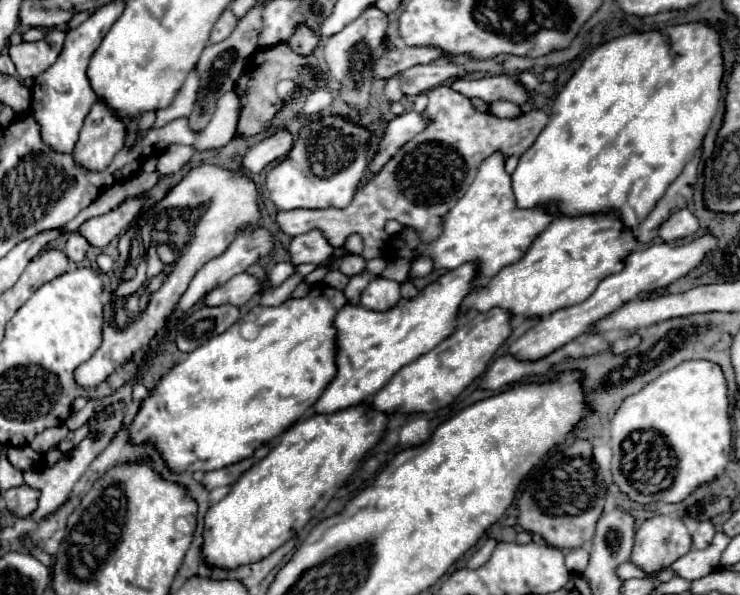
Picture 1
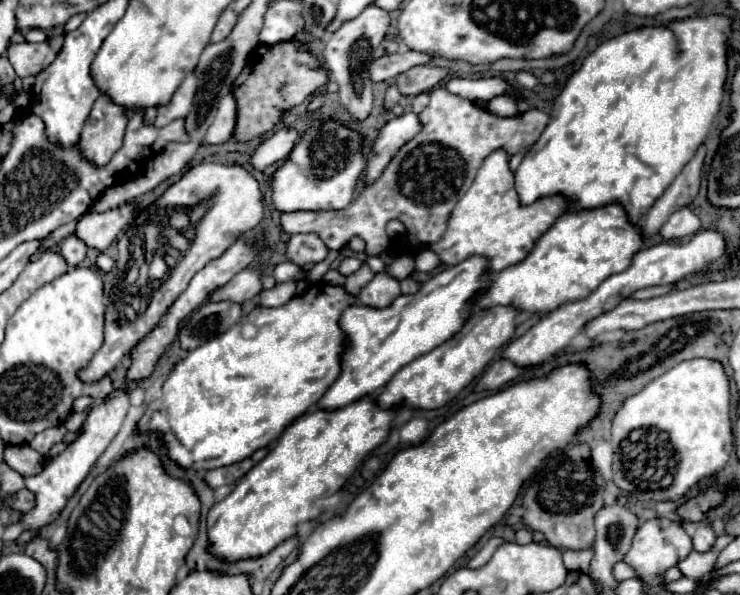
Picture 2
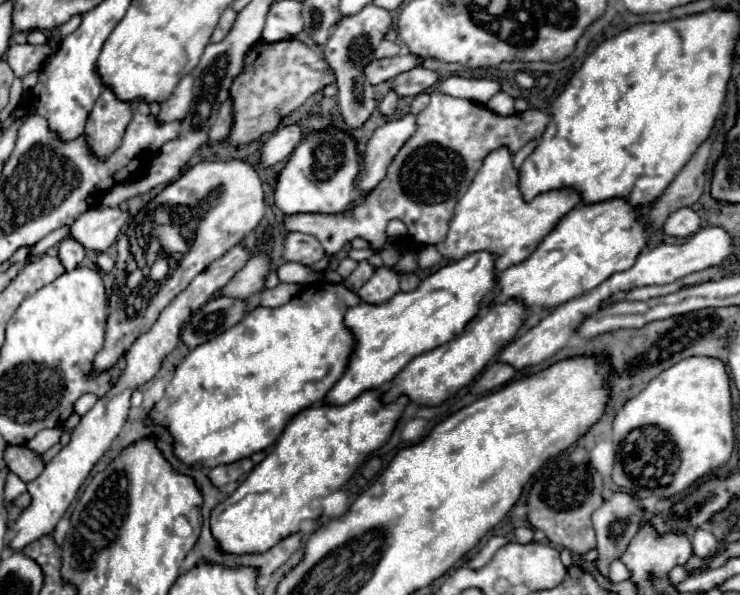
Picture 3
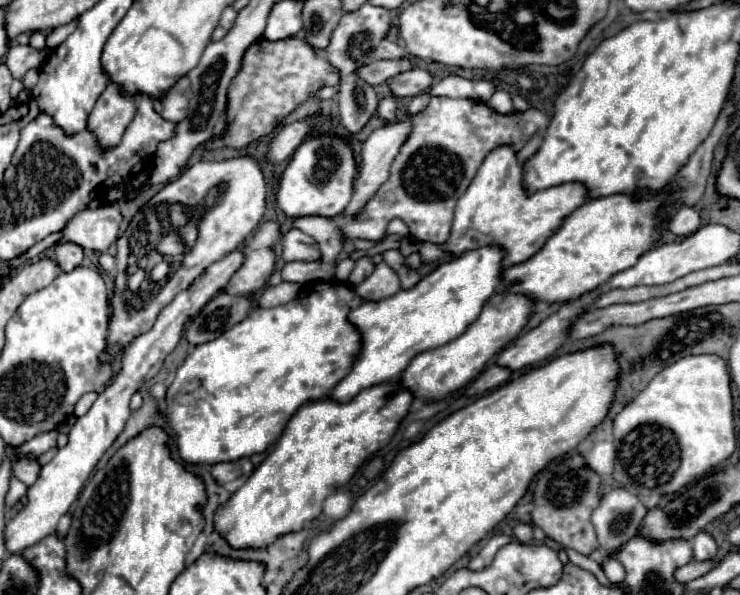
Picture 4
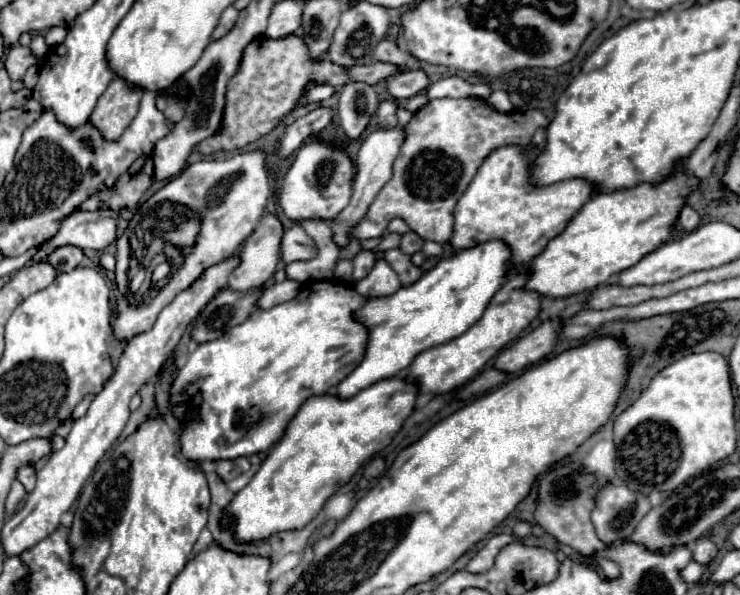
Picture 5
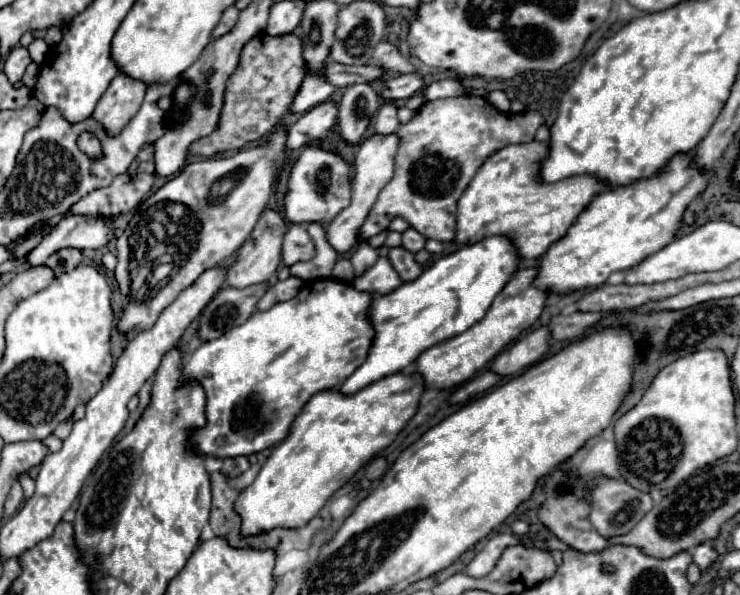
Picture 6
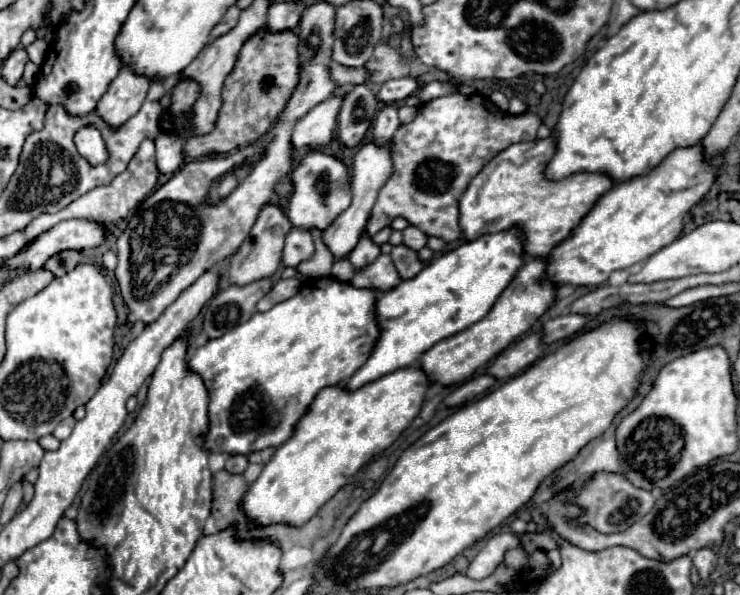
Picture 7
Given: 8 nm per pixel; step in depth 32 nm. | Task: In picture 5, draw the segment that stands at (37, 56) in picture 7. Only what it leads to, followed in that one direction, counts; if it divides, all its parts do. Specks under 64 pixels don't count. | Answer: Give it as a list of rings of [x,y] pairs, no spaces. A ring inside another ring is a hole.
[[[34,34],[34,36],[32,36],[30,48],[32,48],[32,52],[34,52],[38,58],[44,58],[46,52],[48,52],[48,46],[44,44],[44,36],[42,36],[42,34]]]

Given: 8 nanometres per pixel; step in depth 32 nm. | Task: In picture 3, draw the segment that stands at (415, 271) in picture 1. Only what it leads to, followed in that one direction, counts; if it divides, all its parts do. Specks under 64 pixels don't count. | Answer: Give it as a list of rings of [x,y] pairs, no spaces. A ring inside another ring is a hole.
[[[424,246],[418,250],[418,266],[422,270],[428,270],[428,268],[440,264],[440,260],[442,260],[442,256],[434,246]]]

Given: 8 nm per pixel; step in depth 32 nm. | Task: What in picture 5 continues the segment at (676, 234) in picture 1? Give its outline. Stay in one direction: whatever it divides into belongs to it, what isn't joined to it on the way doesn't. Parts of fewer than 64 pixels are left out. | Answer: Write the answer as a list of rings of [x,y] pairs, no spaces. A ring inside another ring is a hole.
[[[684,206],[674,222],[674,230],[678,232],[692,232],[698,228],[698,222],[700,222],[700,216],[690,208],[690,206]]]

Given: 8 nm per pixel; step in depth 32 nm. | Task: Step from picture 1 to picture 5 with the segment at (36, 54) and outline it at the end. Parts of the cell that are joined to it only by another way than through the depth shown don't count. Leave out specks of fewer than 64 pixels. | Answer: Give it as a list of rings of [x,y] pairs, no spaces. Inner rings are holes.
[[[20,44],[12,46],[6,54],[6,60],[4,60],[4,66],[8,68],[8,74],[12,76],[12,80],[22,80],[26,70],[30,66],[36,66],[36,64],[40,64],[40,62],[32,54],[32,50],[26,46],[20,46]]]

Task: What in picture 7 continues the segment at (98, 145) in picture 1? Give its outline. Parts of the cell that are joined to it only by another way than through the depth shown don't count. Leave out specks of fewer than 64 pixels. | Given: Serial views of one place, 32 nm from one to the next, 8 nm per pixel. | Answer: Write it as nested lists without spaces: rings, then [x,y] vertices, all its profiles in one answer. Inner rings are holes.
[[[122,68],[120,74],[112,80],[106,94],[100,98],[96,114],[110,128],[120,128],[128,118],[132,118],[140,110],[148,86],[150,86],[148,78],[136,76],[128,68]]]

